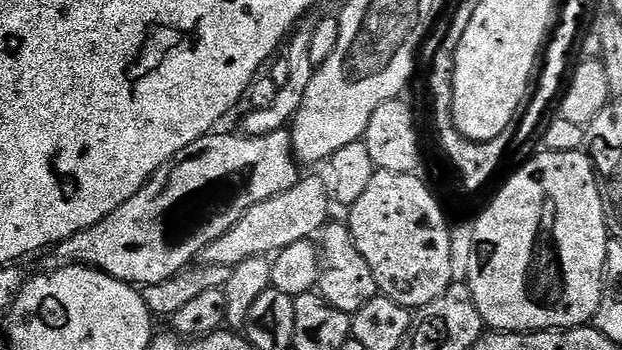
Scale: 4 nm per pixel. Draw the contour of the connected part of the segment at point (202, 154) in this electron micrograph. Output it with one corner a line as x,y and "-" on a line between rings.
287,131
265,136
216,135
186,146
163,164
134,198
122,202
102,222
55,245
55,263
86,264
133,286
166,282
189,267
214,238
222,238
250,206
290,190
301,180
301,169
290,155

